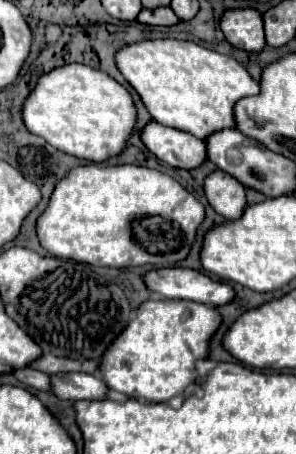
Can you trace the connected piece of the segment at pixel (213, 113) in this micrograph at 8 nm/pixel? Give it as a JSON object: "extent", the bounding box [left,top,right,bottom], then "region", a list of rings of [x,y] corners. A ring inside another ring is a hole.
{"extent":[115,38,259,140],"region":[[[157,38],[157,40],[141,40],[127,44],[115,52],[115,66],[123,74],[123,78],[131,84],[131,88],[139,94],[143,106],[147,108],[147,112],[155,122],[189,132],[201,140],[213,134],[215,130],[233,128],[235,126],[233,104],[243,96],[253,96],[259,92],[259,84],[235,58],[207,50],[191,40]]]}

